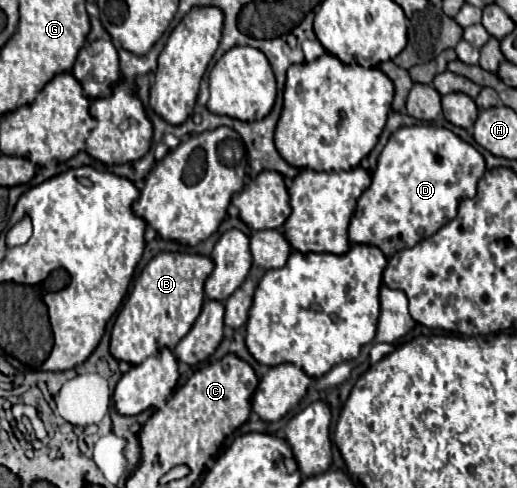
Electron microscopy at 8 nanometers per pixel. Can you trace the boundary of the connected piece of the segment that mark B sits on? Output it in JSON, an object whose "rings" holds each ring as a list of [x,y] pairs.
{"rings":[[[159,252],[137,276],[127,302],[115,318],[111,332],[111,354],[121,365],[121,376],[163,348],[175,348],[197,320],[205,294],[203,284],[213,272],[213,260],[203,254]]]}

